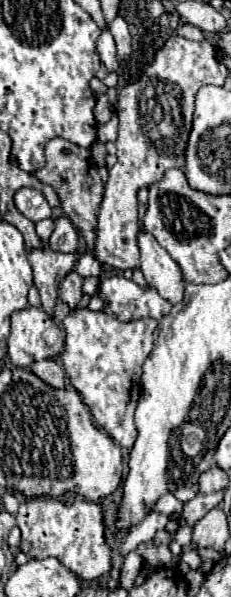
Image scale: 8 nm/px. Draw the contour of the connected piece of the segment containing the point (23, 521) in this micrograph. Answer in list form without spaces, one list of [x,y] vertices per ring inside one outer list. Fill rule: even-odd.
[[[53,498],[21,500],[17,512],[17,526],[21,530],[21,552],[27,558],[57,558],[63,566],[73,570],[83,580],[97,580],[111,570],[111,548],[105,544],[103,510],[95,502],[77,500],[63,504]]]

